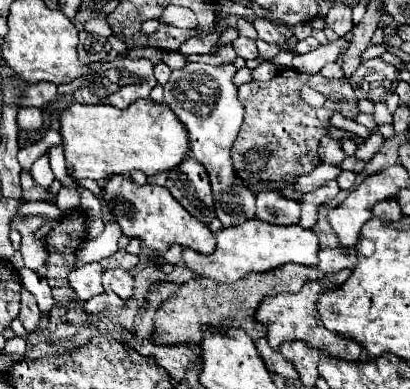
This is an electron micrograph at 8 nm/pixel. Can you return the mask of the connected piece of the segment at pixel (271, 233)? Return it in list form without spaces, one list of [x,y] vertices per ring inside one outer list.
[[[248,219],[240,227],[222,227],[216,231],[216,251],[210,255],[200,255],[192,249],[182,249],[182,259],[190,271],[200,277],[208,277],[220,283],[234,283],[244,275],[256,271],[272,271],[284,263],[298,265],[318,265],[318,237],[312,229],[302,229],[300,225],[270,225],[258,219]]]

